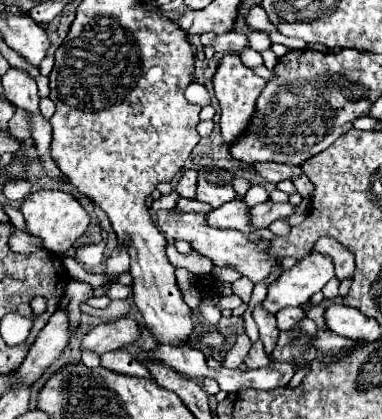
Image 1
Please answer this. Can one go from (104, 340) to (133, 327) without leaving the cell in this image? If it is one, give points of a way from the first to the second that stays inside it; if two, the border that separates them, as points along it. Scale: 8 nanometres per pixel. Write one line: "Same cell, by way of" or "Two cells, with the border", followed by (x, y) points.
Same cell, by way of (119, 337)

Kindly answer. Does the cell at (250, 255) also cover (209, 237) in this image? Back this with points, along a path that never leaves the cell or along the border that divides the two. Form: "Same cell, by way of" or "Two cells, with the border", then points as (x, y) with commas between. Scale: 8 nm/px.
Same cell, by way of (230, 247)

